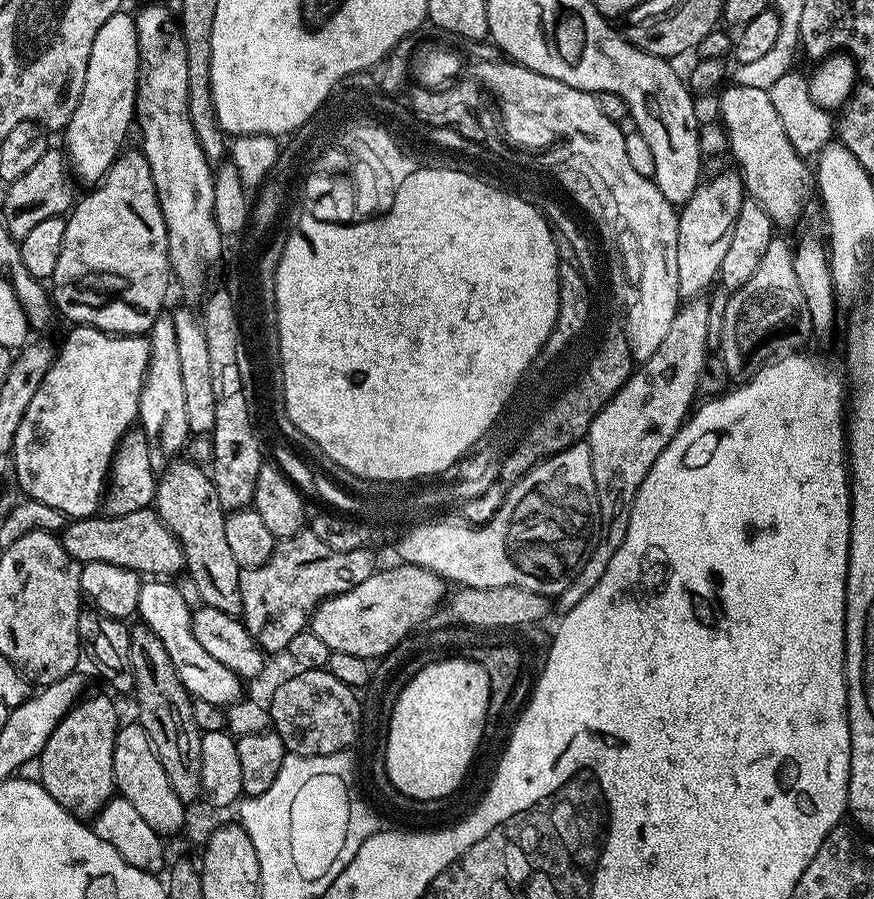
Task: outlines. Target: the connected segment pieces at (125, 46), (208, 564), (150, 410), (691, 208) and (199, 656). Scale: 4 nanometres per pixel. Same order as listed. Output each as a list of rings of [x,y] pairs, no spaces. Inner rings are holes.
[[[121,10],[106,18],[106,22],[102,22],[102,30],[94,34],[84,89],[67,127],[69,133],[104,132],[104,144],[72,144],[66,148],[69,161],[75,165],[75,175],[80,175],[88,186],[103,181],[105,174],[112,169],[112,159],[120,155],[125,147],[128,127],[133,127],[134,124],[136,86],[140,78],[140,51],[136,21],[131,15],[127,16],[126,12]]]
[[[177,459],[175,462],[177,464],[172,464],[169,466],[168,470],[165,472],[164,477],[162,475],[159,477],[158,483],[155,489],[155,499],[154,499],[154,511],[157,516],[160,517],[161,522],[171,530],[171,532],[176,535],[177,540],[180,541],[184,546],[184,554],[189,565],[192,564],[196,568],[200,568],[200,572],[204,575],[204,580],[208,584],[204,584],[200,588],[200,596],[205,605],[208,605],[211,608],[217,608],[218,610],[222,610],[226,614],[230,614],[231,616],[239,617],[241,613],[244,611],[244,606],[242,604],[242,594],[240,593],[240,574],[242,569],[238,566],[238,562],[234,558],[234,553],[230,550],[230,542],[226,542],[226,522],[224,521],[224,517],[226,515],[226,509],[220,505],[220,500],[216,497],[216,487],[212,484],[211,475],[207,471],[204,472],[199,468],[196,464],[191,464],[188,460],[180,460]]]
[[[164,314],[161,315],[159,320],[154,322],[154,326],[152,327],[150,333],[150,339],[152,341],[152,357],[150,358],[150,362],[148,363],[148,374],[144,377],[144,389],[140,392],[140,415],[138,417],[139,423],[142,425],[144,423],[144,428],[149,432],[150,435],[156,436],[156,440],[160,443],[160,448],[165,452],[166,455],[175,457],[177,454],[175,452],[180,452],[184,448],[184,439],[187,436],[190,436],[190,429],[188,426],[188,418],[186,416],[186,393],[184,391],[184,387],[182,386],[182,365],[181,359],[178,358],[178,338],[174,334],[174,322],[172,321],[171,315]]]
[[[735,173],[722,174],[708,184],[699,185],[688,204],[679,213],[679,292],[688,302],[699,299],[704,290],[709,291],[719,279],[722,261],[730,250],[734,227],[746,199],[742,178]]]
[[[148,580],[140,587],[137,615],[141,623],[151,629],[170,654],[176,673],[190,696],[214,706],[225,707],[241,697],[244,686],[239,673],[219,662],[202,644],[192,630],[192,608],[185,596],[168,580]]]

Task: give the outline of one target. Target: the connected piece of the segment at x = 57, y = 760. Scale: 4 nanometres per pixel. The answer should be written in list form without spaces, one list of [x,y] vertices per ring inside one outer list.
[[[104,696],[81,699],[62,718],[50,734],[49,741],[39,754],[39,783],[66,811],[81,818],[95,817],[96,813],[113,799],[114,742],[122,720],[116,717],[116,708]]]

